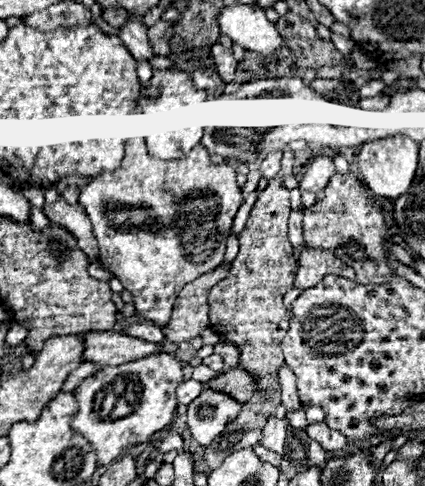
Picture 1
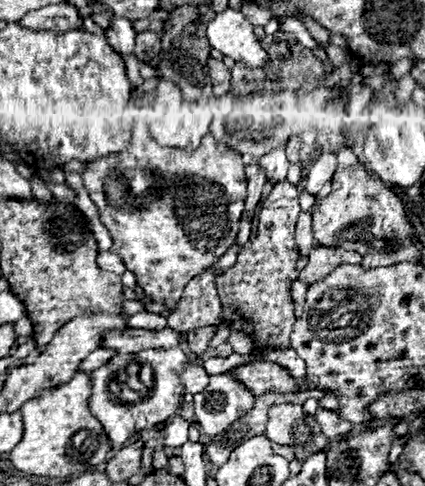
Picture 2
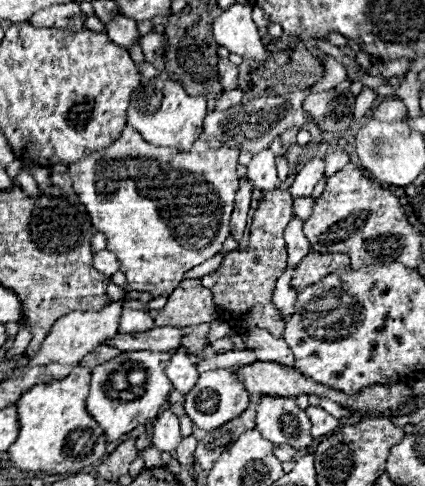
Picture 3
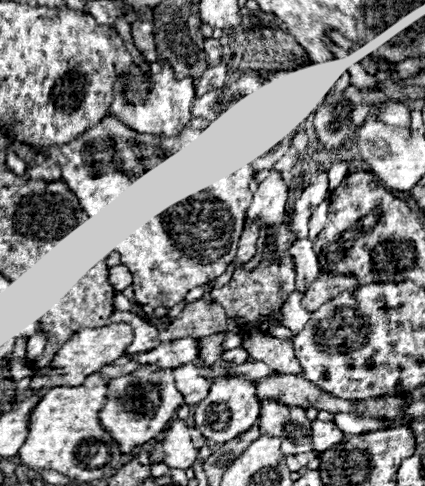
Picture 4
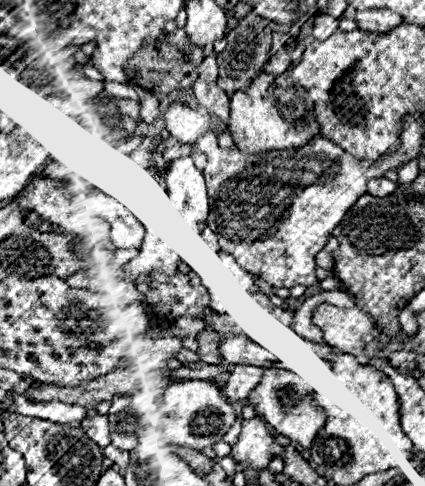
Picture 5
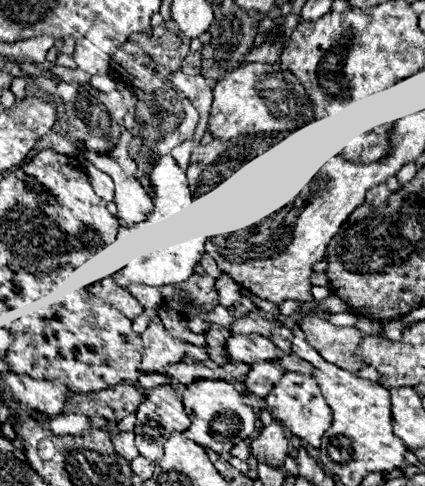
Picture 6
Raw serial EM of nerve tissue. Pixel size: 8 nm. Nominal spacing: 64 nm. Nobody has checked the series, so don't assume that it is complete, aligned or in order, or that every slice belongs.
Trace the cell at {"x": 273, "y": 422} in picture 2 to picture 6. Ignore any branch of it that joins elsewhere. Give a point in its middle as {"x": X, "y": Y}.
{"x": 161, "y": 413}

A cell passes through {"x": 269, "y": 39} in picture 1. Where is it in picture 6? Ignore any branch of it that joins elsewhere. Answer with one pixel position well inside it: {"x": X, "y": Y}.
{"x": 190, "y": 13}

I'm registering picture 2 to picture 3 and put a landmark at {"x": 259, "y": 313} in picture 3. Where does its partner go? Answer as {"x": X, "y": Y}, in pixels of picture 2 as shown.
{"x": 267, "y": 313}

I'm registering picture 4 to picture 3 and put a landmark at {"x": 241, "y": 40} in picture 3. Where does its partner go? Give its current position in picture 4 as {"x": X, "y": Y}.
{"x": 224, "y": 16}

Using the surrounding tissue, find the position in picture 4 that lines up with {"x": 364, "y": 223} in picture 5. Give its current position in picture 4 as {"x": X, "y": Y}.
{"x": 61, "y": 210}

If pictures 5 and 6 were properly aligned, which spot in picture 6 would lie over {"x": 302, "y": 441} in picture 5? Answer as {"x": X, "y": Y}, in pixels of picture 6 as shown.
{"x": 313, "y": 444}

